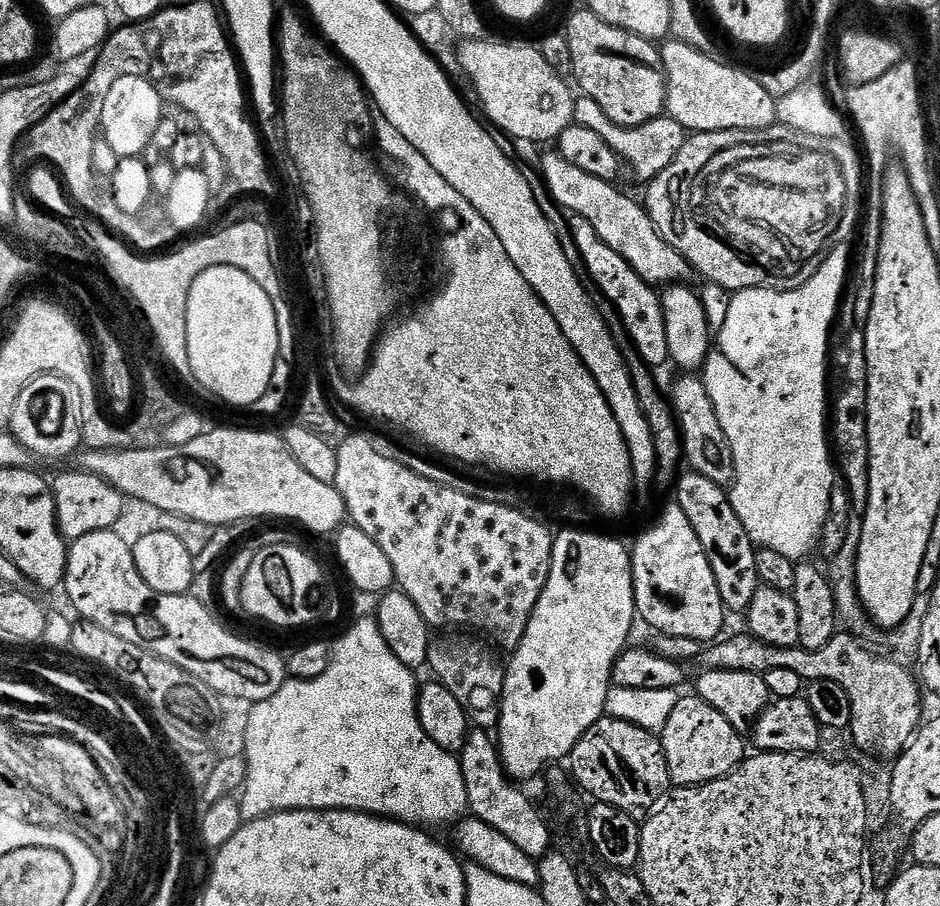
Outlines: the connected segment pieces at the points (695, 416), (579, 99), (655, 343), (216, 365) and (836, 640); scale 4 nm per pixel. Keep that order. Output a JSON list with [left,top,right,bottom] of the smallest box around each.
[[670,374,736,481],[573,94,686,182],[571,215,670,370],[186,266,281,406],[698,630,922,758]]

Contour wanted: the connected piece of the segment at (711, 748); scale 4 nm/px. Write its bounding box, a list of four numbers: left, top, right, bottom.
[659,694,746,786]

